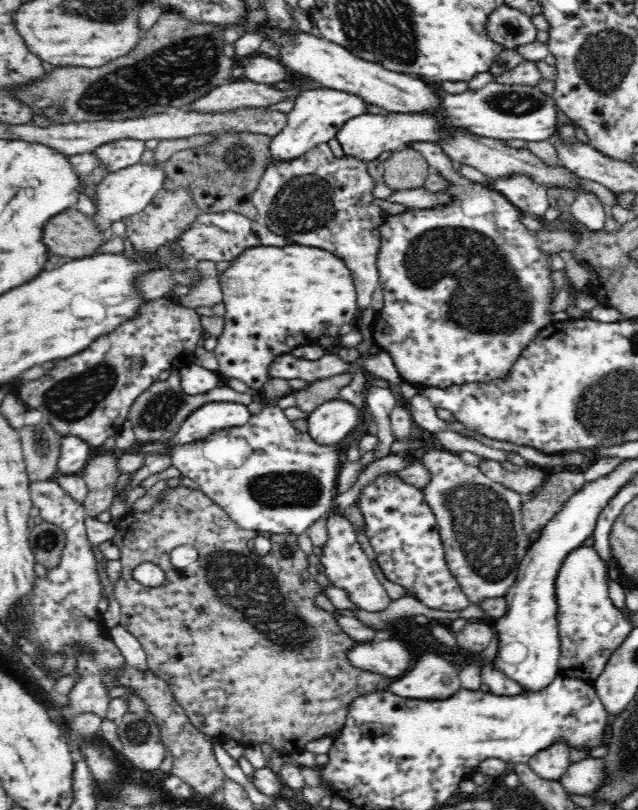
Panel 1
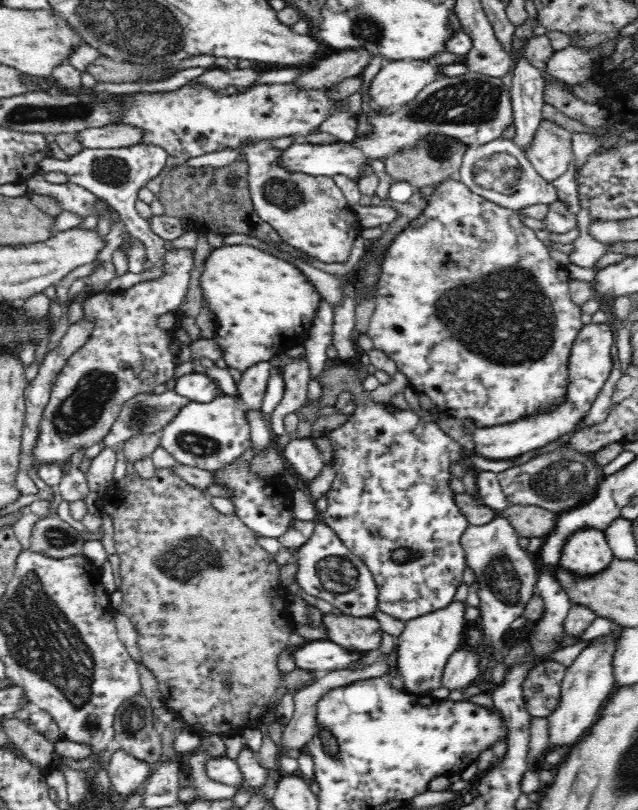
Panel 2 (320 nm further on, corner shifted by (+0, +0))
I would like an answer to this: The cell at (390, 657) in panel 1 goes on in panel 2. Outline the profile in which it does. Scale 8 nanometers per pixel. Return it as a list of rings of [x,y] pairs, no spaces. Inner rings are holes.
[[[324,639],[299,645],[293,651],[292,657],[296,668],[314,673],[346,669],[361,659],[352,650]]]

